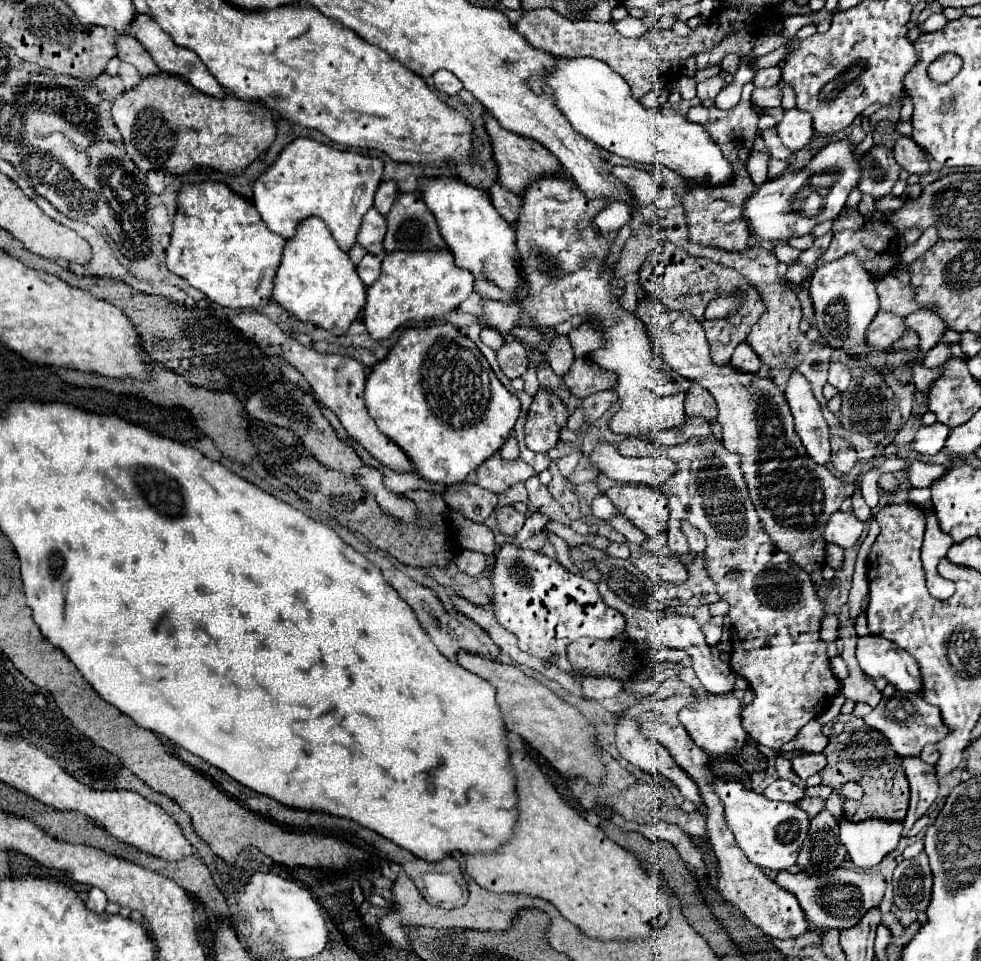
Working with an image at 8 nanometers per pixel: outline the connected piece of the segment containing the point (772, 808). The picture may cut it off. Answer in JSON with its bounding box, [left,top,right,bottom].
[709,773,809,871]

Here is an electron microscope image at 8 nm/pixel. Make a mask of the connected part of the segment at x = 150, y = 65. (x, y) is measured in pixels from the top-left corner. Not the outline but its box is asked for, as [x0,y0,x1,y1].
[115,35,159,77]

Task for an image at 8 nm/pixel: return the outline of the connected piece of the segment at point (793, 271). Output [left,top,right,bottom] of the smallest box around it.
[785,263,807,283]

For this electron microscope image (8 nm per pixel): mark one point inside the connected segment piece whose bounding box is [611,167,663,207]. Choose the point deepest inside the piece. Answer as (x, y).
(644, 185)

